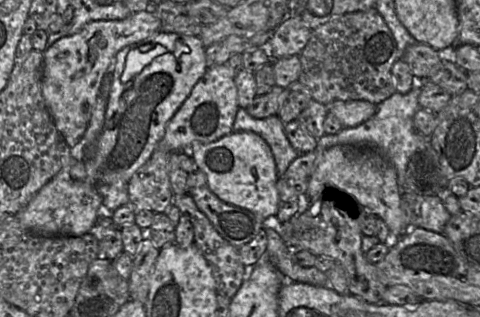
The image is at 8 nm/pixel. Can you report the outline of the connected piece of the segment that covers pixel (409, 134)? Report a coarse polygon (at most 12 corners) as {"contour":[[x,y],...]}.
{"contour":[[422,83],[395,92],[372,118],[324,134],[315,151],[366,145],[394,166],[403,188],[428,138],[413,123]]}

